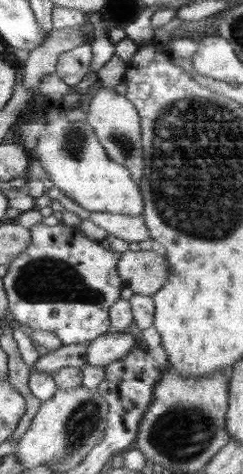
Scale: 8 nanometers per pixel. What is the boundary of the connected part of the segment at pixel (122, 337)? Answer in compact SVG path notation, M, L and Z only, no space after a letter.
M108 331L88 344L86 362L90 365L107 366L114 360L124 358L137 346L132 334Z

